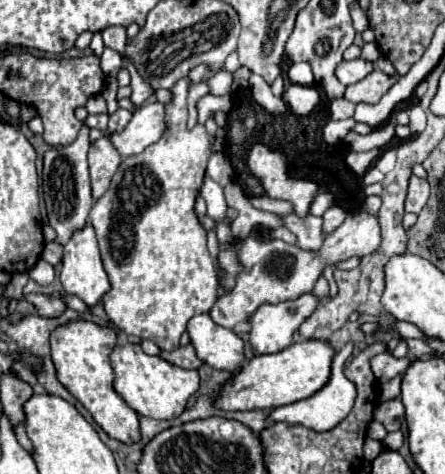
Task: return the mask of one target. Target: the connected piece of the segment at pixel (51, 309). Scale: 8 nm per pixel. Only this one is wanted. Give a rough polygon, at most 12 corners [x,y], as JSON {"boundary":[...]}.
{"boundary":[[25,295],[41,317],[59,317],[65,311],[61,299]]}

